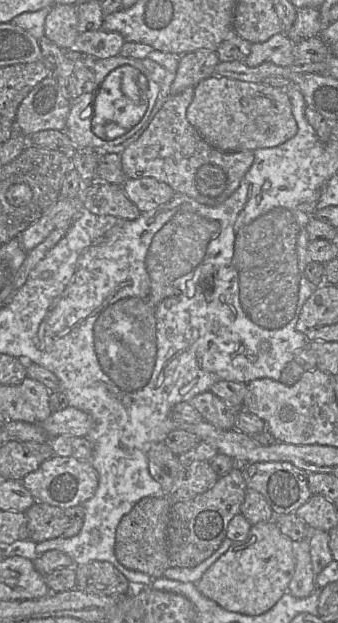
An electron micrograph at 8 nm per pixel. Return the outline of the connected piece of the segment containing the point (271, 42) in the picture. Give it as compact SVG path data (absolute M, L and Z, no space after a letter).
M284 33L272 36L266 42L253 43L251 52L243 61L249 67L255 67L266 62L279 66L290 66L295 58L294 43Z

